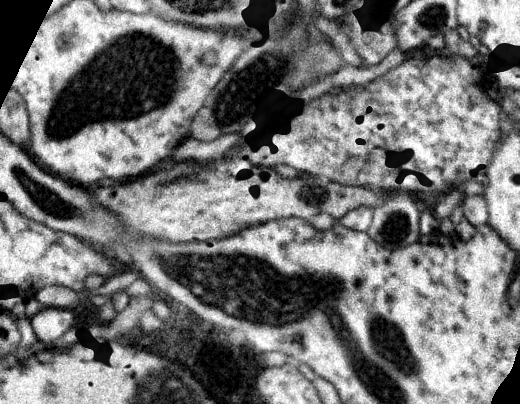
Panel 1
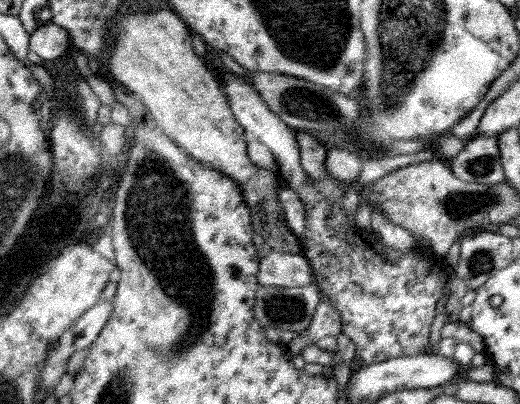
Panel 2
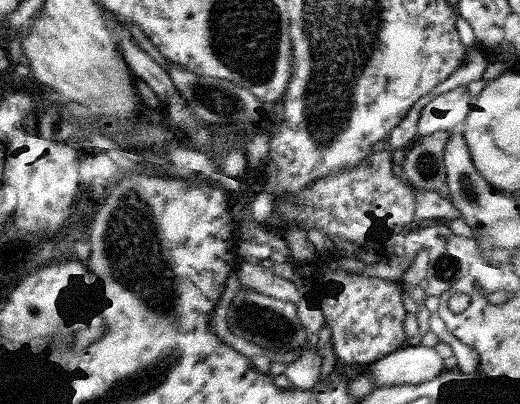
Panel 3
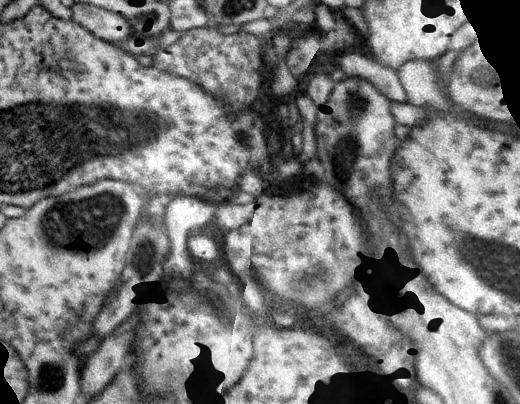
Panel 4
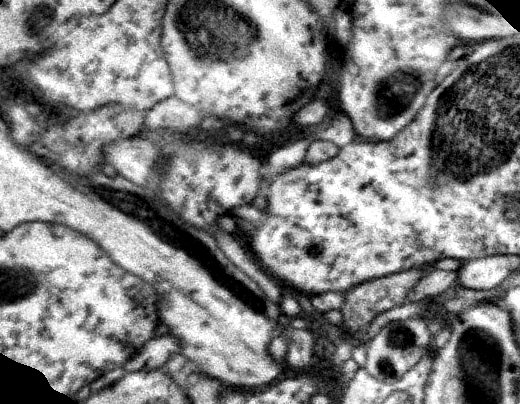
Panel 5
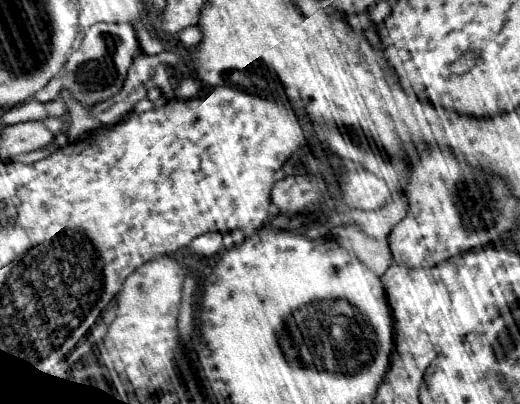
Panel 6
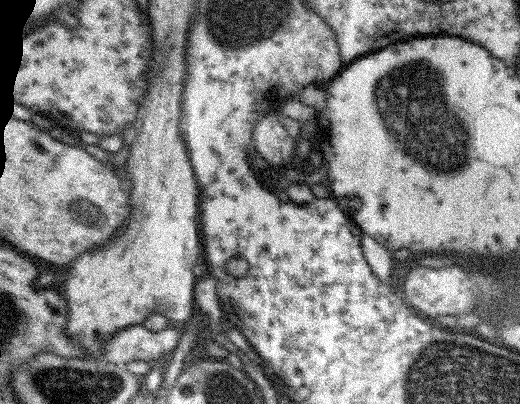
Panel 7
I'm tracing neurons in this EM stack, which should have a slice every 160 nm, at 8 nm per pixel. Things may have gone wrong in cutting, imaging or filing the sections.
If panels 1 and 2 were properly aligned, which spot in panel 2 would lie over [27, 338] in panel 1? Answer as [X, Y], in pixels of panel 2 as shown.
[20, 30]

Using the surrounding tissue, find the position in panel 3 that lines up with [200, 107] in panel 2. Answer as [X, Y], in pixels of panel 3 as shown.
[140, 119]

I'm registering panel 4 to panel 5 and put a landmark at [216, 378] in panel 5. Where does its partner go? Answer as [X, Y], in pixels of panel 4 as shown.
[401, 74]

